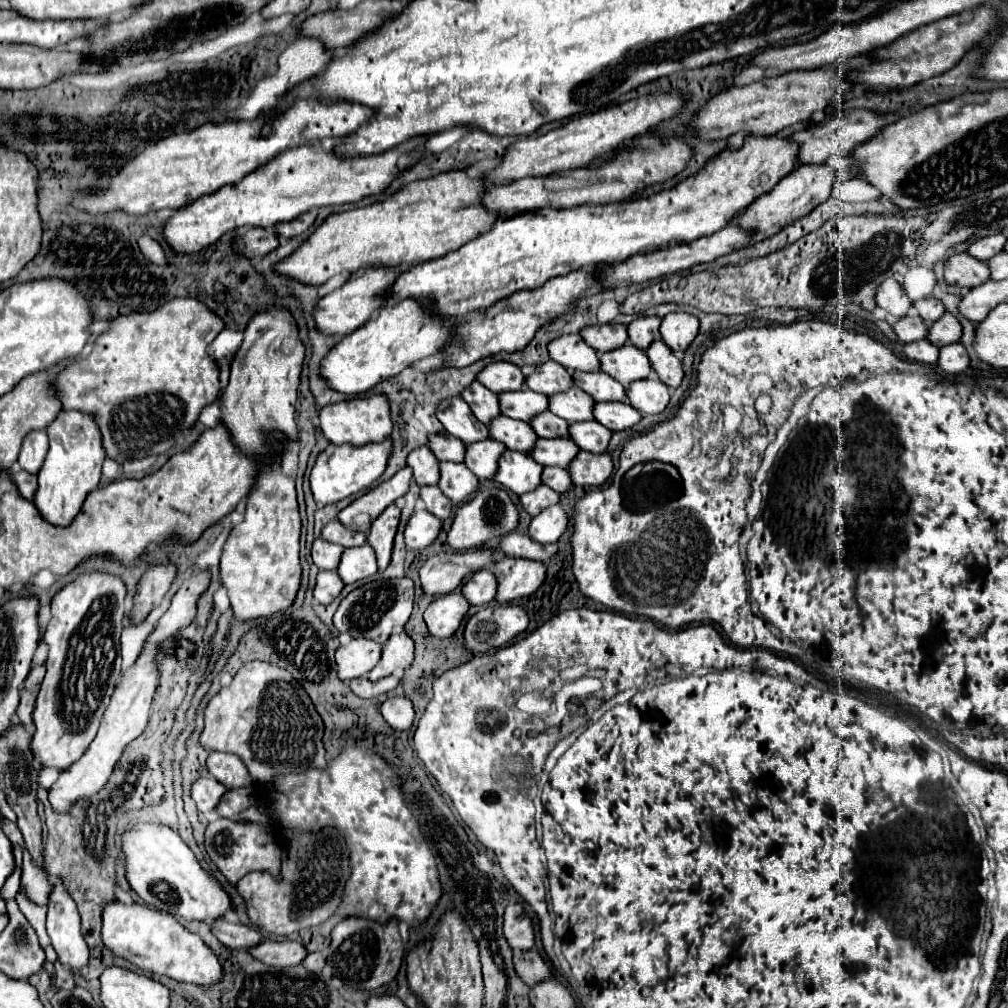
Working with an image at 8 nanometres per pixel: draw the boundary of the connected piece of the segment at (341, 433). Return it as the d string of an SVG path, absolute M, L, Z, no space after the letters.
M370 395L370 397L354 397L350 401L342 401L336 405L326 405L320 409L320 427L330 439L330 443L354 443L354 445L366 445L372 441L382 441L392 431L392 419L390 419L390 401L386 395Z

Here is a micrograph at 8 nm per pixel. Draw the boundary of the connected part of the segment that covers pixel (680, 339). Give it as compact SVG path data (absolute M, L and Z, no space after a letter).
M668 313L662 319L660 333L662 333L662 339L668 343L668 347L672 347L672 351L682 353L698 337L700 319L690 313Z

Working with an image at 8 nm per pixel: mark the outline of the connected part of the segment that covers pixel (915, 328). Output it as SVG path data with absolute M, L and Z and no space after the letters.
M906 315L894 325L894 331L902 343L912 343L926 339L928 325L924 319L920 319L920 315Z

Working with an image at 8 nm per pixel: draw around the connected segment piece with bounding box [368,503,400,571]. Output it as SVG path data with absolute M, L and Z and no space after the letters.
M392 503L370 527L368 543L376 551L380 571L384 571L390 565L394 537L396 537L396 531L398 531L398 521L400 521L400 507Z

